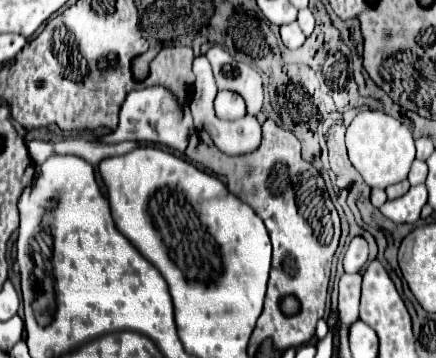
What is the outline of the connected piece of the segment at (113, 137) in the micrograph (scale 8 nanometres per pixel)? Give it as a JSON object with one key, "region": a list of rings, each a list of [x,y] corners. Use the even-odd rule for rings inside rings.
{"region":[[[152,86],[144,90],[134,90],[126,96],[122,110],[120,110],[120,124],[118,128],[104,136],[102,142],[124,142],[124,140],[134,140],[134,142],[154,142],[154,144],[164,144],[172,150],[184,152],[188,146],[188,134],[192,128],[192,116],[188,112],[188,122],[186,122],[186,108],[182,110],[174,94],[166,90],[164,86]],[[182,126],[184,126],[184,138],[182,138]]]}

